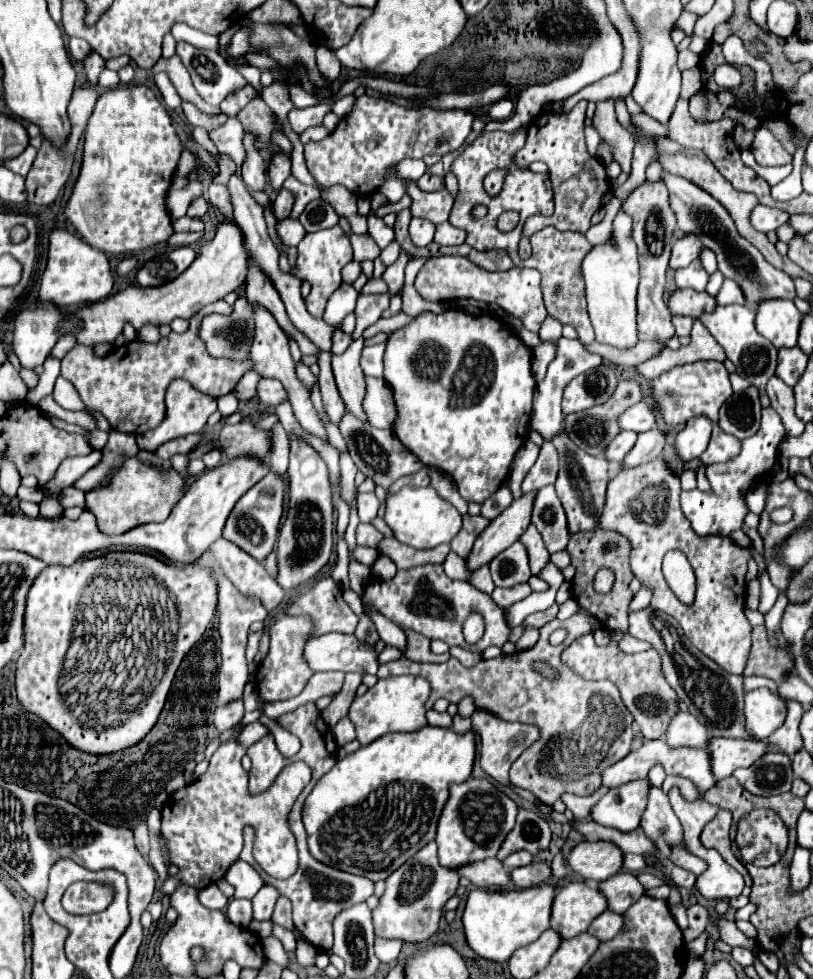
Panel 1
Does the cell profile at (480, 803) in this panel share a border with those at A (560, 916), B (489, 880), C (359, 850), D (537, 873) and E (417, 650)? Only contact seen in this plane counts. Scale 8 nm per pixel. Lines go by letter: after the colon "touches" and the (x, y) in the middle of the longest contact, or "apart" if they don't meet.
A: apart
B: touches (476, 862)
C: touches (445, 801)
D: apart
E: apart

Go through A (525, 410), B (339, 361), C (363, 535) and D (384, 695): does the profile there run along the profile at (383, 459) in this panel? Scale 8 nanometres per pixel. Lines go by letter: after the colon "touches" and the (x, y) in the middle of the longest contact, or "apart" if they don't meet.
A: touches (407, 448)
B: touches (356, 415)
C: apart
D: apart

